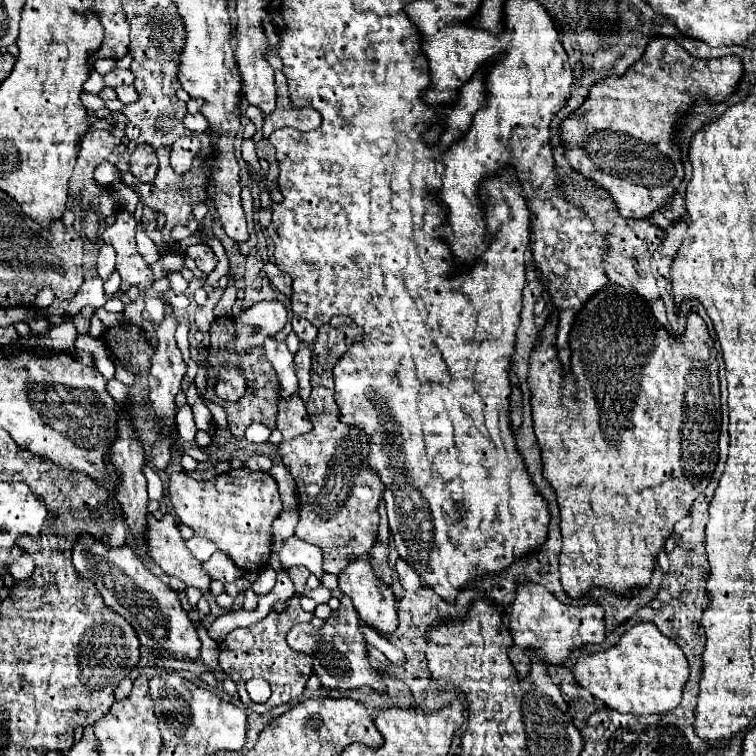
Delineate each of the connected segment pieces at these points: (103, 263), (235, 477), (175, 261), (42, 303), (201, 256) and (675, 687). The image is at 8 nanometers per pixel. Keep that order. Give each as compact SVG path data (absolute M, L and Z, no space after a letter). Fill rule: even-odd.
M104 244L99 251L99 261L97 261L97 273L99 277L106 281L110 274L115 271L116 253L114 248L109 244ZM109 249L109 253L107 253Z
M241 467L241 469L229 469L227 473L221 473L211 481L195 481L187 477L185 473L173 473L171 483L169 483L169 499L181 523L189 525L197 535L207 537L209 541L217 543L217 547L223 553L227 553L239 569L257 573L267 565L269 555L271 555L271 543L273 543L271 523L281 513L279 489L277 489L275 479L269 473L257 473L257 471L249 471L247 467Z
M166 253L156 263L151 265L153 274L157 279L165 277L165 271L181 272L184 268L185 254L183 253Z
M43 287L43 289L37 293L37 297L35 297L35 307L47 309L53 301L55 301L55 293L51 291L51 287Z
M201 243L189 245L187 247L187 255L197 263L197 267L203 273L211 273L215 269L215 265L217 265L217 257L213 255L213 251L207 245L201 245Z
M639 623L629 633L625 633L615 647L603 653L583 655L577 661L573 673L577 683L587 689L595 699L603 701L609 709L631 715L653 715L673 711L681 703L681 691L689 679L689 663L673 639L665 637L653 623Z

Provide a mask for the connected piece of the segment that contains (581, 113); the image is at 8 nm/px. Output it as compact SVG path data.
M665 37L653 39L647 45L645 55L623 77L615 75L593 85L585 103L561 123L561 139L567 149L565 157L577 173L601 183L611 193L621 215L649 219L655 211L671 205L673 195L685 177L681 149L675 143L677 121L693 107L693 103L723 103L737 91L743 75L745 69L739 57L729 55L709 61L693 59L677 41Z

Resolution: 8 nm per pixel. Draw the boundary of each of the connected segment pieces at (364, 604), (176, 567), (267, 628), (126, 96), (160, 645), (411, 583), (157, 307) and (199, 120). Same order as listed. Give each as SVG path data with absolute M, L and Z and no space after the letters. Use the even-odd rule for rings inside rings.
M361 557L361 559L353 561L351 565L347 565L347 569L339 575L339 589L353 599L353 605L355 605L355 609L359 613L359 619L365 625L373 627L381 635L391 635L397 629L395 595L387 585L383 585L381 581L375 579L375 571L373 571L373 567L369 563L369 557Z
M149 515L149 555L163 569L165 575L181 579L187 587L197 587L201 593L209 593L211 577L201 569L201 561L197 561L187 549L179 527L171 515L171 519L155 521Z
M291 597L291 603L289 607L283 611L283 613L275 613L271 611L265 619L261 619L259 623L251 625L251 627L237 627L233 629L225 639L223 643L219 643L219 665L221 669L235 681L237 689L239 689L239 699L245 707L249 707L251 711L255 713L267 713L269 709L277 707L277 705L283 705L283 703L293 703L305 689L305 683L307 679L313 675L313 669L311 669L311 661L309 655L305 653L299 653L299 651L293 651L285 637L289 633L289 629L295 625L295 623L301 623L301 621L311 621L313 619L313 613L305 613L301 609L301 603L297 597ZM251 677L263 677L269 685L271 685L271 699L263 705L259 703L253 703L247 695L247 689L245 689L245 683L247 679Z
M129 85L129 87L117 87L115 91L117 91L119 101L123 101L123 103L133 103L139 97L139 93L137 93L137 89L133 85Z
M79 539L77 551L73 551L73 563L79 575L93 579L97 591L105 599L105 603L123 615L129 625L135 629L139 643L149 649L155 657L161 659L199 659L201 641L197 637L197 629L187 617L187 611L181 607L179 595L155 577L141 559L137 559L131 547L111 547L107 549L103 543L95 539Z
M397 559L395 571L397 572L397 577L399 581L401 581L401 585L403 585L405 591L417 591L417 589L423 587L421 577L417 577L417 573L415 573L403 559Z
M145 299L145 309L147 309L147 313L151 315L151 319L155 323L163 321L163 303L161 303L161 299L153 301L153 303L151 303L151 299Z
M187 113L185 115L185 119L183 119L183 123L189 131L193 131L193 133L203 133L205 131L205 127L207 127L207 123L205 123L205 117L201 115L201 113L195 113L195 115L191 115L191 113Z

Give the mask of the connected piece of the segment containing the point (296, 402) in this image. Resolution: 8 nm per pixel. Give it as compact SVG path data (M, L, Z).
M293 395L293 399L279 403L277 429L283 433L283 439L293 439L293 437L309 433L313 429L311 421L307 419L305 403L301 401L299 395Z

